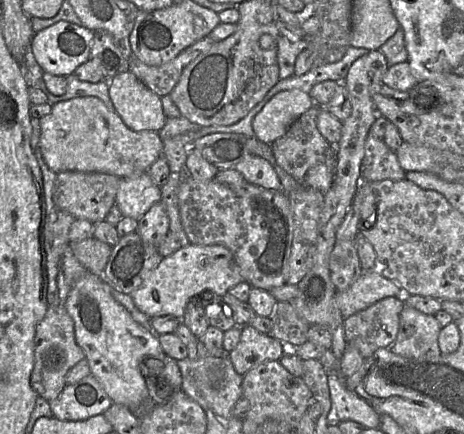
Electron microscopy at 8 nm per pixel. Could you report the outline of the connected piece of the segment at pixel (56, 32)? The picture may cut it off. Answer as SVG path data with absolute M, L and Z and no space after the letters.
M62 20L35 33L31 47L44 72L68 76L90 58L93 38L92 30Z

